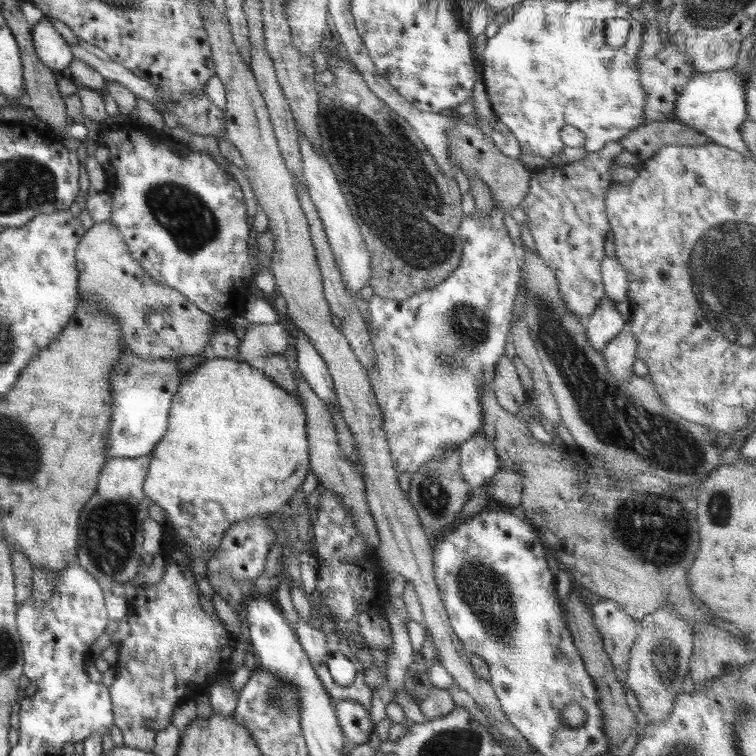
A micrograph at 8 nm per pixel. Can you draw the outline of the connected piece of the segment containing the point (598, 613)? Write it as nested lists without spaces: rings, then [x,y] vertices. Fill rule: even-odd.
[[[604,599],[592,608],[594,625],[602,634],[604,651],[615,669],[618,681],[627,680],[630,652],[639,634],[639,623],[613,600]]]

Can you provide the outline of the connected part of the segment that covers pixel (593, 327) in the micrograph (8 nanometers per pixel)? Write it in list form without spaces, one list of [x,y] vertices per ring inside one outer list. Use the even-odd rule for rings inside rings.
[[[605,296],[596,310],[586,318],[586,338],[596,352],[602,352],[606,344],[625,329],[626,320],[613,304],[614,302]]]

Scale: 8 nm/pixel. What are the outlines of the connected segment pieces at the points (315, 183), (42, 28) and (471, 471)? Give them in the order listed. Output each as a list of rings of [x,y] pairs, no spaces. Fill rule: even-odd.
[[[298,132],[298,146],[300,146],[304,183],[307,185],[309,196],[318,211],[324,231],[326,231],[330,251],[334,253],[334,262],[342,273],[345,287],[357,298],[357,294],[360,294],[360,290],[368,284],[368,279],[370,279],[372,271],[370,253],[327,158],[320,157],[321,154],[312,147],[312,142],[308,141],[308,137],[304,133]]]
[[[46,17],[33,26],[35,50],[39,59],[53,72],[68,68],[72,63],[70,48],[56,26]]]
[[[480,432],[459,444],[460,472],[472,489],[489,482],[499,471],[499,458],[494,445]]]

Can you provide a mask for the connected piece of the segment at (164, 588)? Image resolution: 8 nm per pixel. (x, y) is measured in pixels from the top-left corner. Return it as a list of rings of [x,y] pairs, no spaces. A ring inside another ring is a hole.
[[[227,358],[204,360],[198,367],[183,374],[182,380],[180,380],[180,386],[178,386],[178,392],[176,392],[171,401],[172,406],[170,406],[170,414],[168,415],[167,432],[160,439],[160,442],[156,444],[156,448],[153,448],[150,453],[150,466],[146,480],[144,480],[143,489],[144,493],[146,493],[146,497],[150,499],[151,504],[158,504],[158,506],[161,506],[163,510],[165,510],[166,520],[164,522],[164,528],[166,532],[168,530],[174,532],[176,539],[167,538],[166,536],[166,540],[164,540],[160,546],[159,553],[161,553],[164,558],[166,568],[162,581],[151,585],[144,584],[140,586],[136,596],[134,596],[130,603],[130,611],[126,616],[126,622],[128,622],[128,626],[130,626],[130,636],[118,644],[119,658],[117,664],[114,666],[114,682],[112,686],[110,686],[111,701],[112,704],[114,704],[115,725],[122,731],[124,745],[144,750],[144,752],[151,752],[153,750],[156,734],[158,734],[162,728],[166,728],[171,724],[175,707],[184,701],[190,699],[196,700],[200,695],[209,692],[209,689],[214,685],[210,683],[210,676],[214,676],[215,674],[219,677],[228,671],[231,665],[231,655],[236,647],[236,637],[232,638],[229,632],[226,631],[224,622],[216,615],[208,615],[206,612],[202,611],[200,600],[198,599],[200,592],[196,580],[189,570],[190,565],[193,563],[195,557],[201,559],[210,558],[208,549],[218,547],[221,544],[224,532],[235,522],[250,519],[254,516],[270,516],[271,513],[284,510],[285,505],[291,500],[292,496],[294,496],[294,492],[302,485],[306,475],[310,471],[306,414],[304,414],[304,407],[302,407],[300,395],[298,393],[292,395],[292,393],[274,383],[272,379],[269,379],[262,372],[257,364],[249,364]],[[266,480],[274,480],[274,482],[276,482],[276,487],[272,492],[264,492],[262,484],[264,484]],[[144,722],[150,722],[152,727],[146,729]]]

